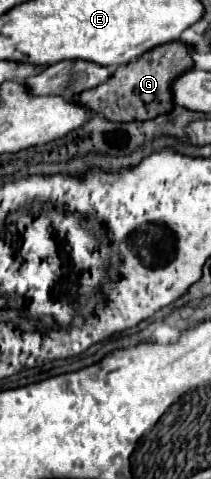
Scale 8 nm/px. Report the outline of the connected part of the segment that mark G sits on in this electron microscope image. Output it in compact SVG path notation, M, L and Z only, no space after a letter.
M182 40L160 44L152 50L148 50L138 60L116 68L114 76L108 82L100 84L92 90L84 90L82 94L76 96L76 100L80 104L88 106L92 112L104 114L108 120L116 120L116 122L132 122L134 118L150 120L160 114L172 112L172 108L174 108L172 84L188 70L194 70L192 46L188 46Z

